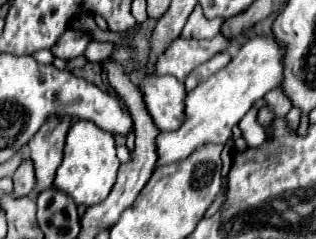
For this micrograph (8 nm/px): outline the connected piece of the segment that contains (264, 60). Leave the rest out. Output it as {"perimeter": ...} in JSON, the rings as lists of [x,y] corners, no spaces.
{"perimeter":[[[253,37],[239,49],[239,53],[229,61],[227,67],[213,73],[207,81],[189,91],[185,97],[183,125],[171,133],[161,131],[155,139],[157,167],[181,161],[205,143],[225,143],[231,137],[233,127],[251,109],[251,105],[261,99],[269,89],[279,87],[283,77],[281,57],[283,51],[273,37]]]}

